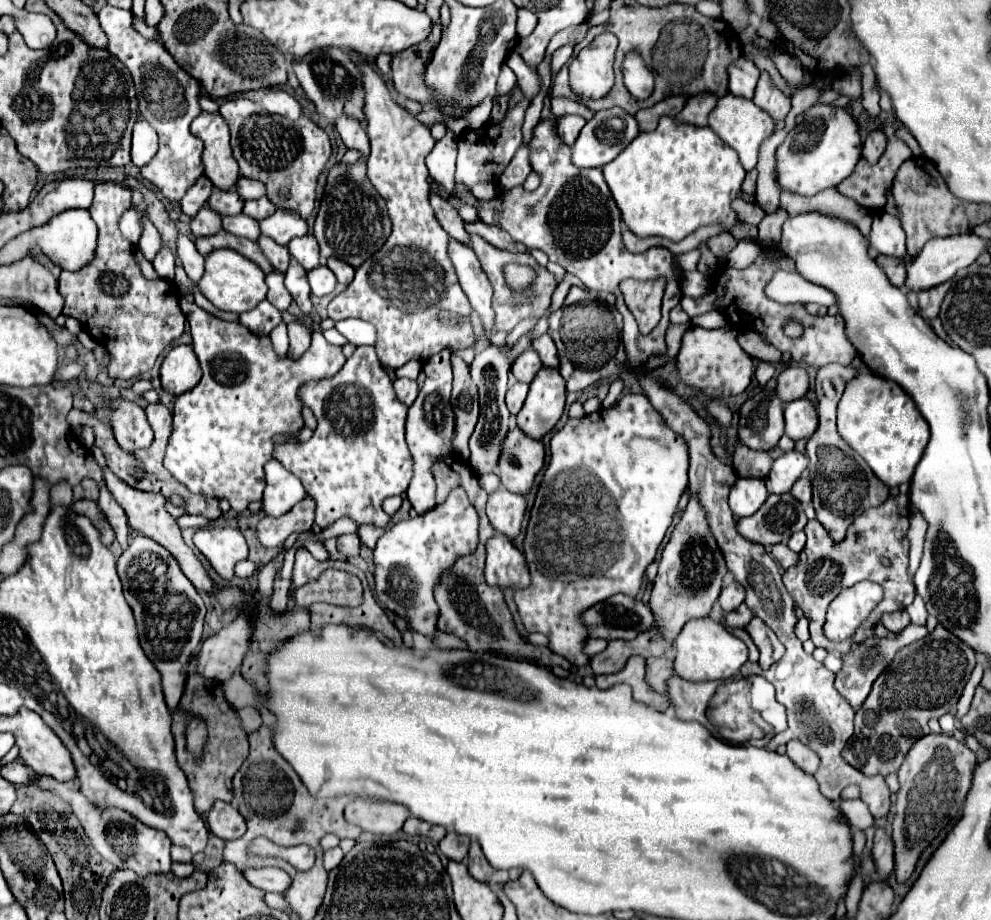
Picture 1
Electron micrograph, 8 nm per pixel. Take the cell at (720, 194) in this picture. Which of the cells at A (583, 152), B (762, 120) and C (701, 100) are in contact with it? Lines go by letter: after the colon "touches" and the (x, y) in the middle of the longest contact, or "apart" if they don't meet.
A: touches (621, 151)
B: touches (728, 145)
C: touches (689, 123)

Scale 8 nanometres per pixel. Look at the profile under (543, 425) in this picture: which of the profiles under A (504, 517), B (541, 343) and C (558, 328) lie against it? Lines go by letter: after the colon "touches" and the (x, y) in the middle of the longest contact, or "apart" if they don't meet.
A: apart
B: touches (550, 367)
C: touches (562, 379)

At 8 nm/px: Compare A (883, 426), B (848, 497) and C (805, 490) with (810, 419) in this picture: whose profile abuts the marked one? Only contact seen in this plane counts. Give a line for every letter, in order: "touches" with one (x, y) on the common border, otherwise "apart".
A: apart
B: touches (817, 420)
C: apart

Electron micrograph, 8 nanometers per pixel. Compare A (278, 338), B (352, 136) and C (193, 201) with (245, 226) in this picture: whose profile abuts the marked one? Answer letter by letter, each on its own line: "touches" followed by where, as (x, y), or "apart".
A: apart
B: apart
C: apart

